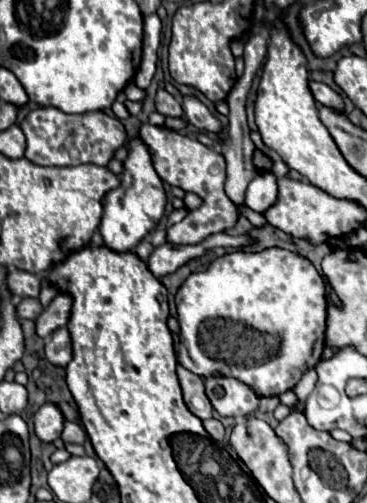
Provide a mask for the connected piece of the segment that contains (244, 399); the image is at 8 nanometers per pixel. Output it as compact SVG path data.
M211 376L205 380L205 390L213 408L221 416L243 418L259 408L261 398L251 388L247 388L247 384L235 378Z

